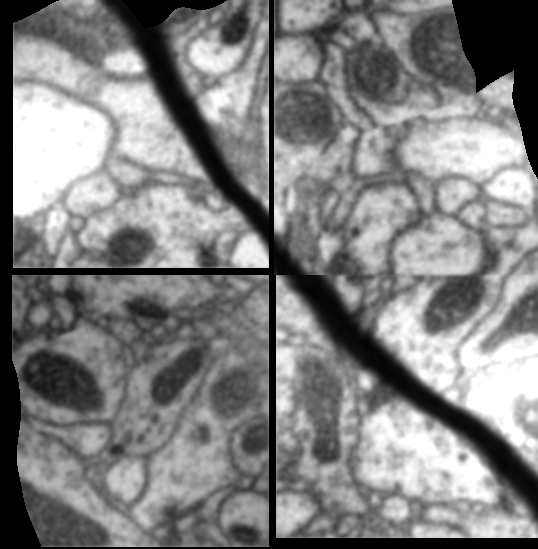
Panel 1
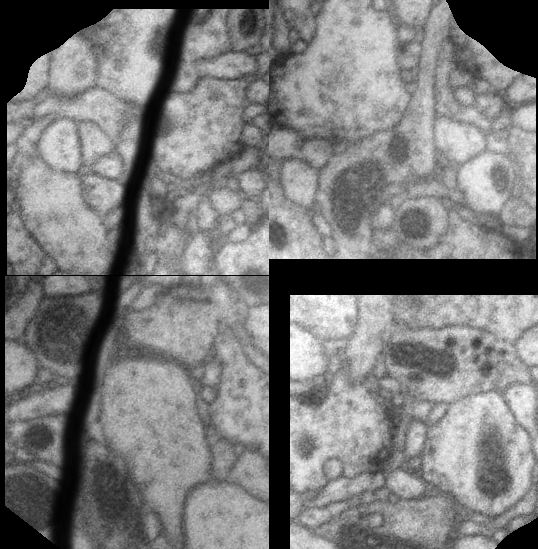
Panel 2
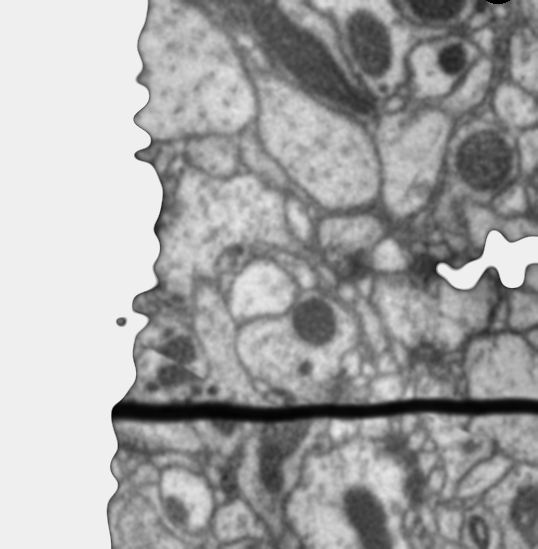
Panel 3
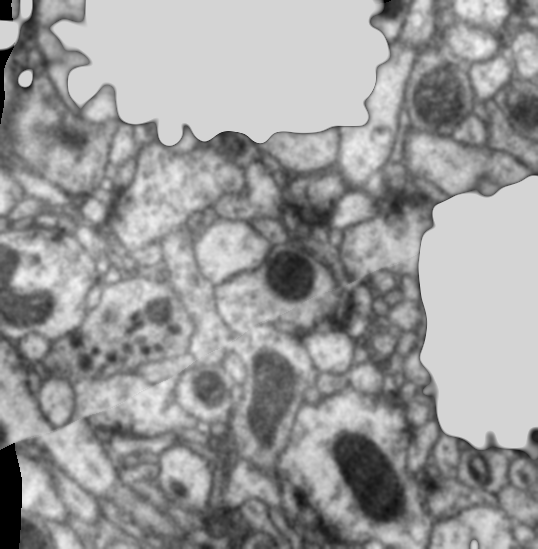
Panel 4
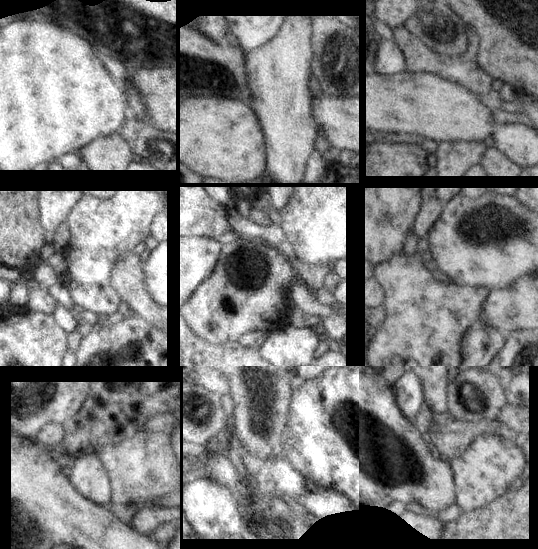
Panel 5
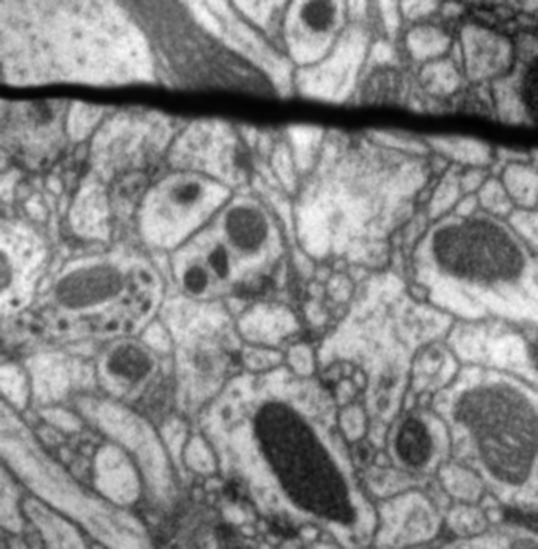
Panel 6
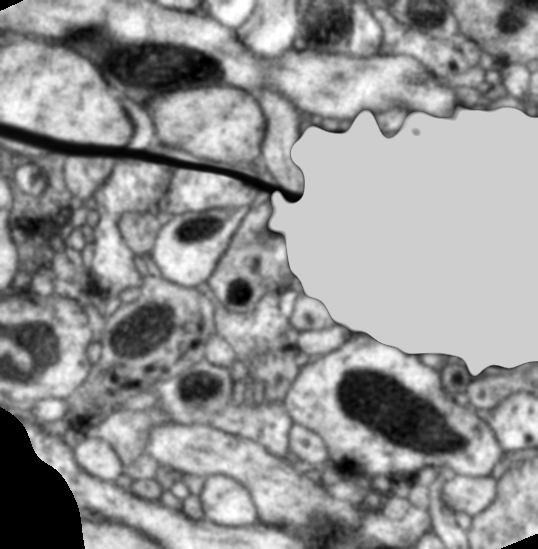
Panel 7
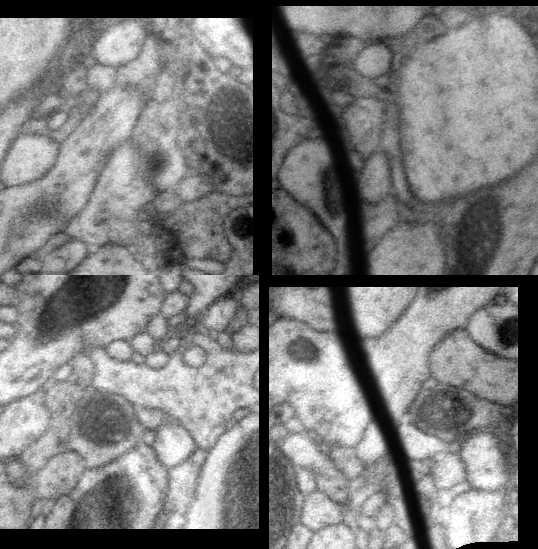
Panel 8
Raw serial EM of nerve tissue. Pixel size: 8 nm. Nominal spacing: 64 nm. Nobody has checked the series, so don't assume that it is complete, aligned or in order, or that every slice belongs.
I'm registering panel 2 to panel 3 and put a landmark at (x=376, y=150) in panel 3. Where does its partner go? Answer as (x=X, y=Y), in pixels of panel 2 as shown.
(x=104, y=389)

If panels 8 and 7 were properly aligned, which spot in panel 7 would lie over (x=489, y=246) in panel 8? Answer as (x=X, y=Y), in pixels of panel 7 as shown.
(x=164, y=56)

